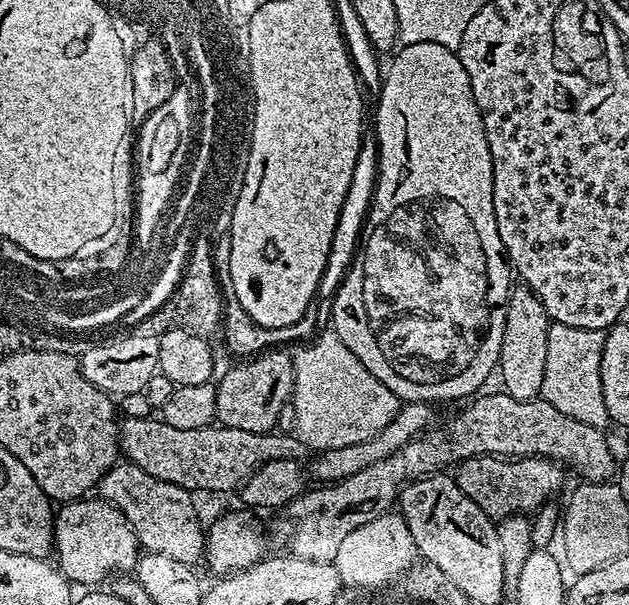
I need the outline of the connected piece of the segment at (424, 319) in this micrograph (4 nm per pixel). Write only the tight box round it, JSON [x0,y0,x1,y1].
[331,42,510,404]

